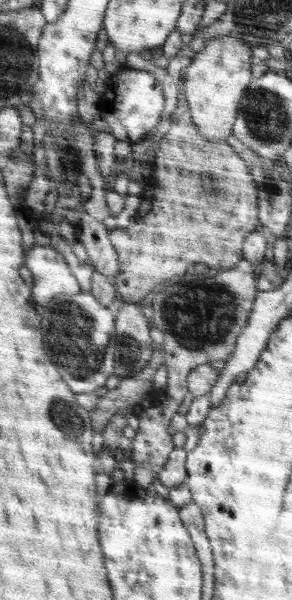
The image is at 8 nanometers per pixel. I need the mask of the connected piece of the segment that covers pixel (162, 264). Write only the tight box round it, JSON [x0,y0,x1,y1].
[109,89,260,304]

